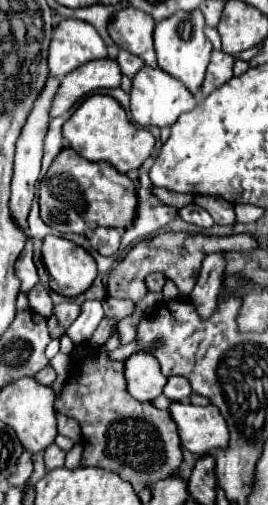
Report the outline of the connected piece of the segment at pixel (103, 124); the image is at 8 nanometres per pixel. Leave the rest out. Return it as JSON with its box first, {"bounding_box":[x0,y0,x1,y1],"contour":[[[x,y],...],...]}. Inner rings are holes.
{"bounding_box":[64,94,156,174],"contour":[[[94,94],[76,108],[72,118],[64,124],[64,138],[86,160],[108,160],[122,174],[132,168],[140,168],[156,144],[156,138],[148,130],[130,124],[124,108],[106,94]]]}

